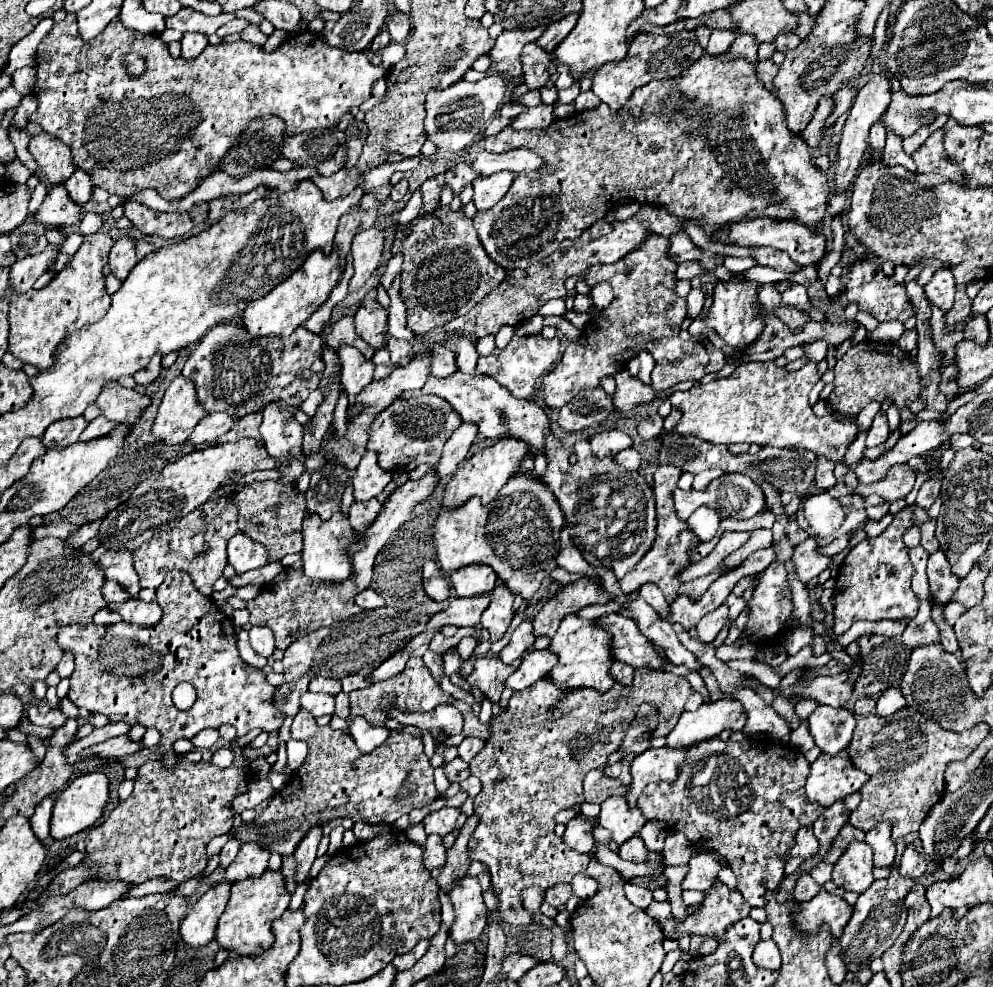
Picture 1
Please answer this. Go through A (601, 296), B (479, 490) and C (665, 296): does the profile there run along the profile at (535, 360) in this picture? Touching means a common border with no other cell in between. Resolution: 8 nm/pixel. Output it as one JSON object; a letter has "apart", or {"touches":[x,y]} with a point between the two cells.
{"A":"apart","B":"apart","C":{"touches":[550,368]}}

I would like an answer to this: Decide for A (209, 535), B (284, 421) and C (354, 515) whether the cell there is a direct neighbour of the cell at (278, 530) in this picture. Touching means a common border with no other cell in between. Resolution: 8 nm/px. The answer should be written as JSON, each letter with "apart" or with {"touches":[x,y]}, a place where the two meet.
{"A":{"touches":[237,511]},"B":{"touches":[287,484]},"C":"apart"}

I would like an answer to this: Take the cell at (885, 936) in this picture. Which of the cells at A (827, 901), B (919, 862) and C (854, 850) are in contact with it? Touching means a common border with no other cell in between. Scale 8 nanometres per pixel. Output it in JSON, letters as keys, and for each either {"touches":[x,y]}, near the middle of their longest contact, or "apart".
{"A":{"touches":[846,923]},"B":{"touches":[903,875]},"C":{"touches":[869,887]}}

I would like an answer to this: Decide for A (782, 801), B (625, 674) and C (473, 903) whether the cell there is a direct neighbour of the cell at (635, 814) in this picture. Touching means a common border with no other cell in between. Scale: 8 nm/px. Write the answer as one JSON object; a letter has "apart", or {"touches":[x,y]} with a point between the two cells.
{"A":{"touches":[643,813]},"B":"apart","C":"apart"}

